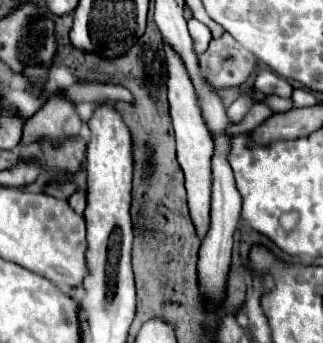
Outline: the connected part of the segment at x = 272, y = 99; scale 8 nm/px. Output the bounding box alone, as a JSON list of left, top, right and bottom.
[265,95,293,113]

